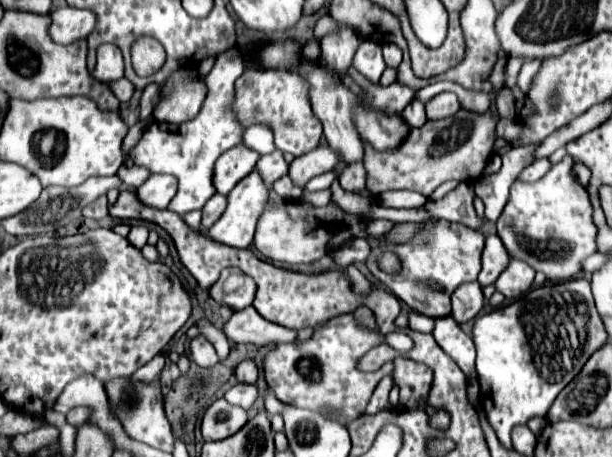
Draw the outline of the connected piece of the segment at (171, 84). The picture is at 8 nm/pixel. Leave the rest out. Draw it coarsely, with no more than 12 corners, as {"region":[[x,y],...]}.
{"region":[[179,69],[161,83],[153,117],[185,123],[199,113],[205,83]]}

